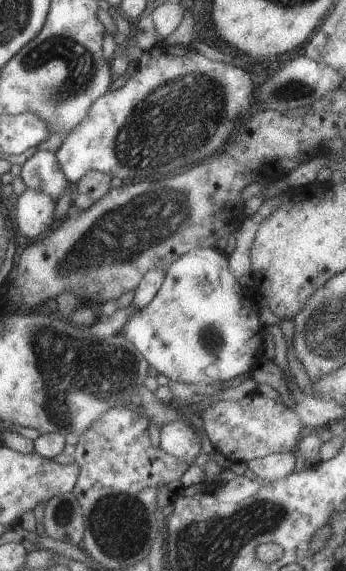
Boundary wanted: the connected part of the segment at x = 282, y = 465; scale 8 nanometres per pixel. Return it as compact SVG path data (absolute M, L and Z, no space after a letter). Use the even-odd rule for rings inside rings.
M274 453L245 462L247 474L265 481L279 481L285 479L294 470L296 454Z

